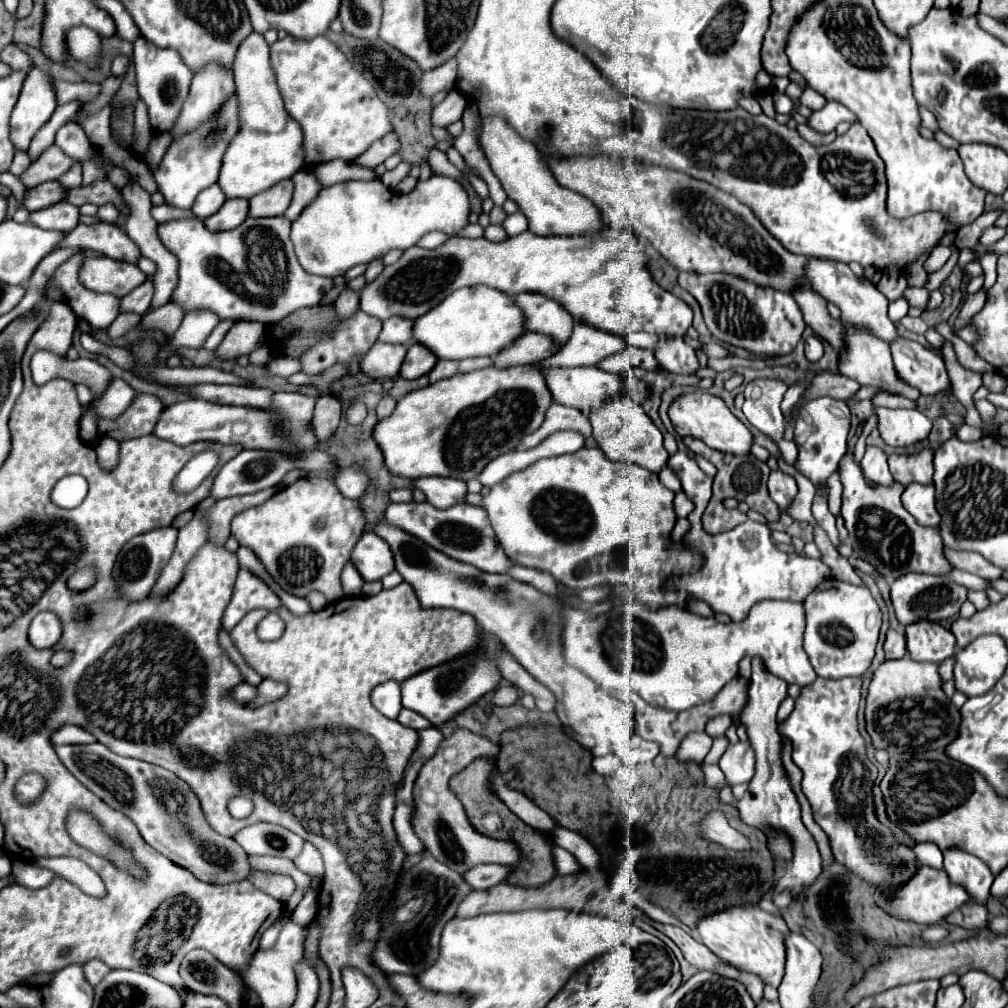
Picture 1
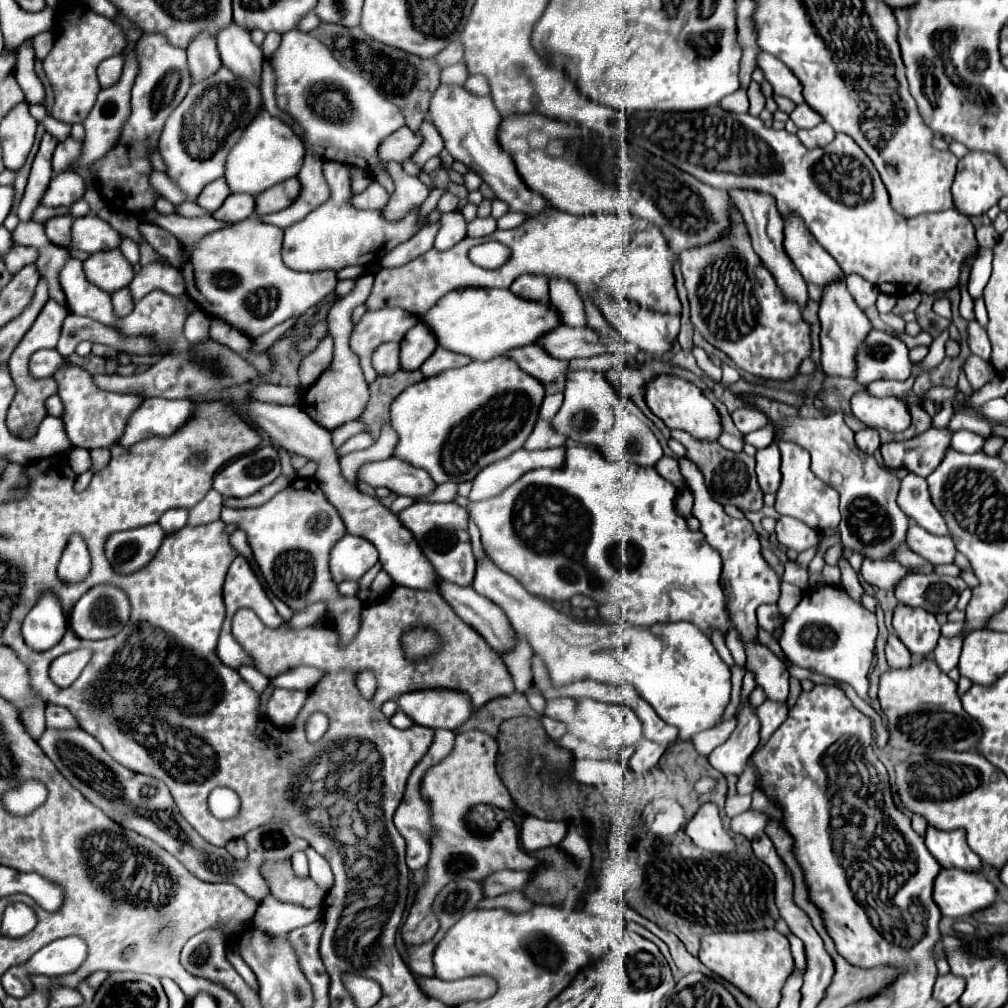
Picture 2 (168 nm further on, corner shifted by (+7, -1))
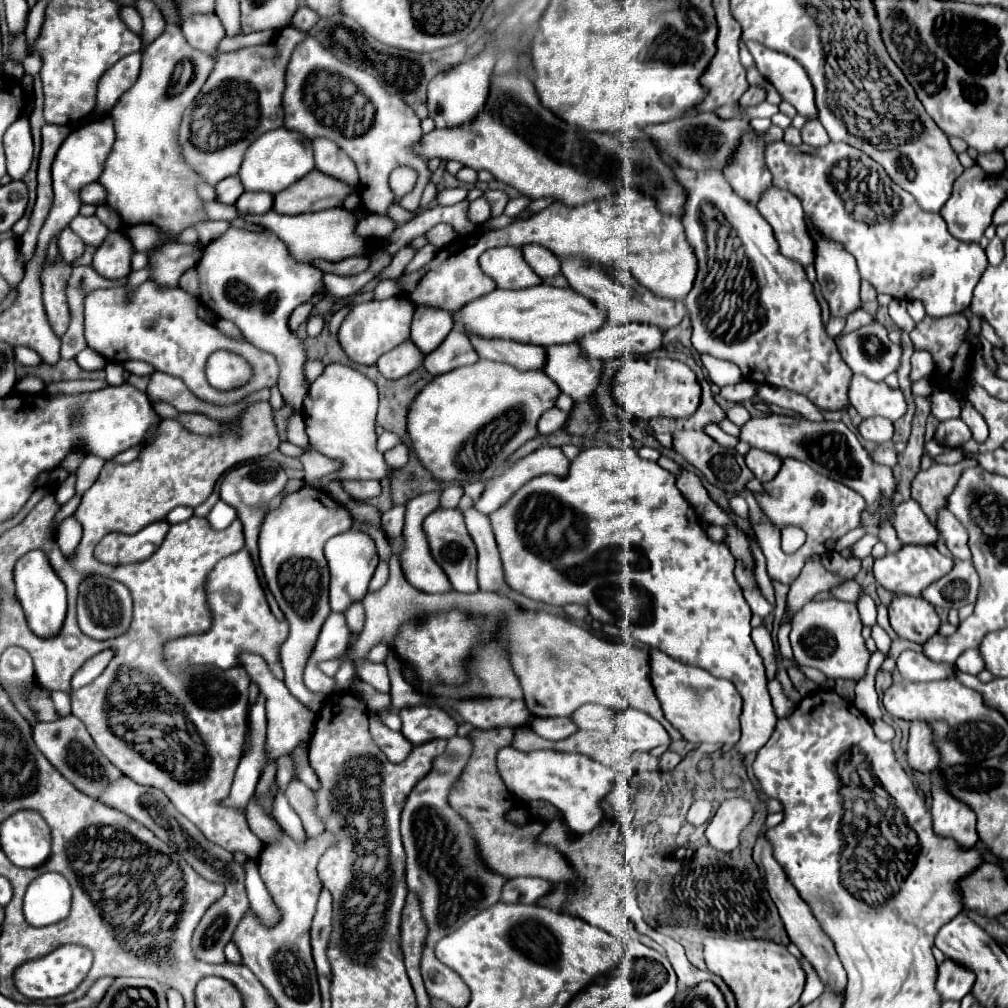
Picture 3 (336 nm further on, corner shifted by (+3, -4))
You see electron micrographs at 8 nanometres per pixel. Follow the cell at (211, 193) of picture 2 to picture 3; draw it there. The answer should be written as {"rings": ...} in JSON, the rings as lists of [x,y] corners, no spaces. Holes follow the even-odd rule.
{"rings":[[[238,176],[224,178],[222,182],[216,184],[218,202],[224,202],[224,204],[234,204],[240,198],[242,192],[244,192],[244,186],[242,186],[242,182],[240,182]]]}

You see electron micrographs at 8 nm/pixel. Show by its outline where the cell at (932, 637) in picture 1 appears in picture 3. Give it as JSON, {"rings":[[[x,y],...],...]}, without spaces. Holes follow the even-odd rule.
{"rings":[[[898,594],[888,606],[890,626],[900,638],[910,642],[926,642],[930,636],[938,632],[940,618],[930,602],[920,596]]]}

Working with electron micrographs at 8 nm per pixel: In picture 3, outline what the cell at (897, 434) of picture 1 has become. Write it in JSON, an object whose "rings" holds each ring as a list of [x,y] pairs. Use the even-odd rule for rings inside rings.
{"rings":[[[854,374],[850,380],[850,404],[862,418],[884,416],[898,420],[906,412],[906,402],[900,388],[890,388],[886,382],[872,382],[862,374]]]}

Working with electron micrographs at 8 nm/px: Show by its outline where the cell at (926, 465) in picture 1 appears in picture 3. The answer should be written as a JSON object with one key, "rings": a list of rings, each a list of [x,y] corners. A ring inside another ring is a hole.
{"rings":[[[952,418],[952,420],[940,422],[940,426],[936,430],[936,438],[942,444],[946,444],[946,446],[956,446],[956,444],[962,444],[962,442],[970,440],[972,438],[972,432],[964,424],[962,418]]]}

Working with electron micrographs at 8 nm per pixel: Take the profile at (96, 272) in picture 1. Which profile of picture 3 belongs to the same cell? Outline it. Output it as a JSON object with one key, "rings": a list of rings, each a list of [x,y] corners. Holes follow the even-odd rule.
{"rings":[[[110,232],[102,246],[96,250],[92,268],[100,276],[110,280],[124,278],[130,274],[132,254],[134,254],[132,242],[122,232]]]}

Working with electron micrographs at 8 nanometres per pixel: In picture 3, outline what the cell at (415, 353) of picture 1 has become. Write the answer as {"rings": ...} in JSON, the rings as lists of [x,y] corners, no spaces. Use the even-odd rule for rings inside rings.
{"rings":[[[416,306],[412,320],[412,336],[410,340],[420,348],[422,354],[430,354],[446,334],[454,328],[452,314],[446,310],[436,310],[432,306]]]}

